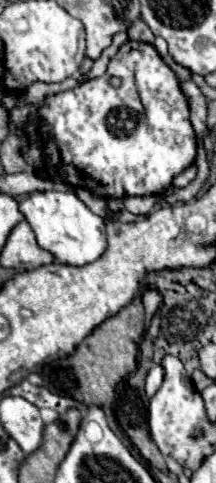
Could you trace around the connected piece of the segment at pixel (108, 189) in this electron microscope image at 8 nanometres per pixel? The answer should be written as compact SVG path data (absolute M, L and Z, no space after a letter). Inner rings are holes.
M126 42L118 54L110 60L108 70L104 76L94 78L90 82L84 82L72 90L60 92L60 94L52 94L46 96L38 106L36 106L36 114L34 118L28 118L24 124L18 126L16 134L18 136L28 136L28 134L36 134L36 140L30 142L28 146L22 148L22 156L24 160L34 168L36 174L44 174L46 170L46 162L44 162L44 146L46 142L54 142L58 152L60 152L60 164L56 166L56 174L70 186L74 188L86 188L90 190L94 196L100 198L126 198L126 196L158 196L164 194L164 190L168 186L172 186L172 178L176 178L176 174L182 174L188 166L194 164L196 158L196 134L192 130L190 124L190 114L188 114L188 104L182 106L182 122L176 120L166 120L160 128L158 126L148 126L146 120L146 112L144 106L140 102L136 84L134 84L134 74L130 70L130 64L126 62L130 54L130 42ZM116 76L122 80L122 84L118 88L114 88L110 84L110 78ZM38 120L50 126L48 134L40 134L38 132Z

